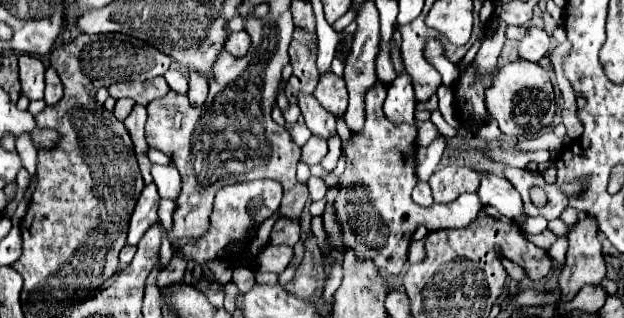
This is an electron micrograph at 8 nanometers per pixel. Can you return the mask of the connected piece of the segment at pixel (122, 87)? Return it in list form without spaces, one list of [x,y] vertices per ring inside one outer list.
[[[162,76],[150,80],[150,82],[118,82],[108,88],[112,98],[132,98],[136,104],[148,106],[152,100],[164,96],[168,92],[168,84]]]

